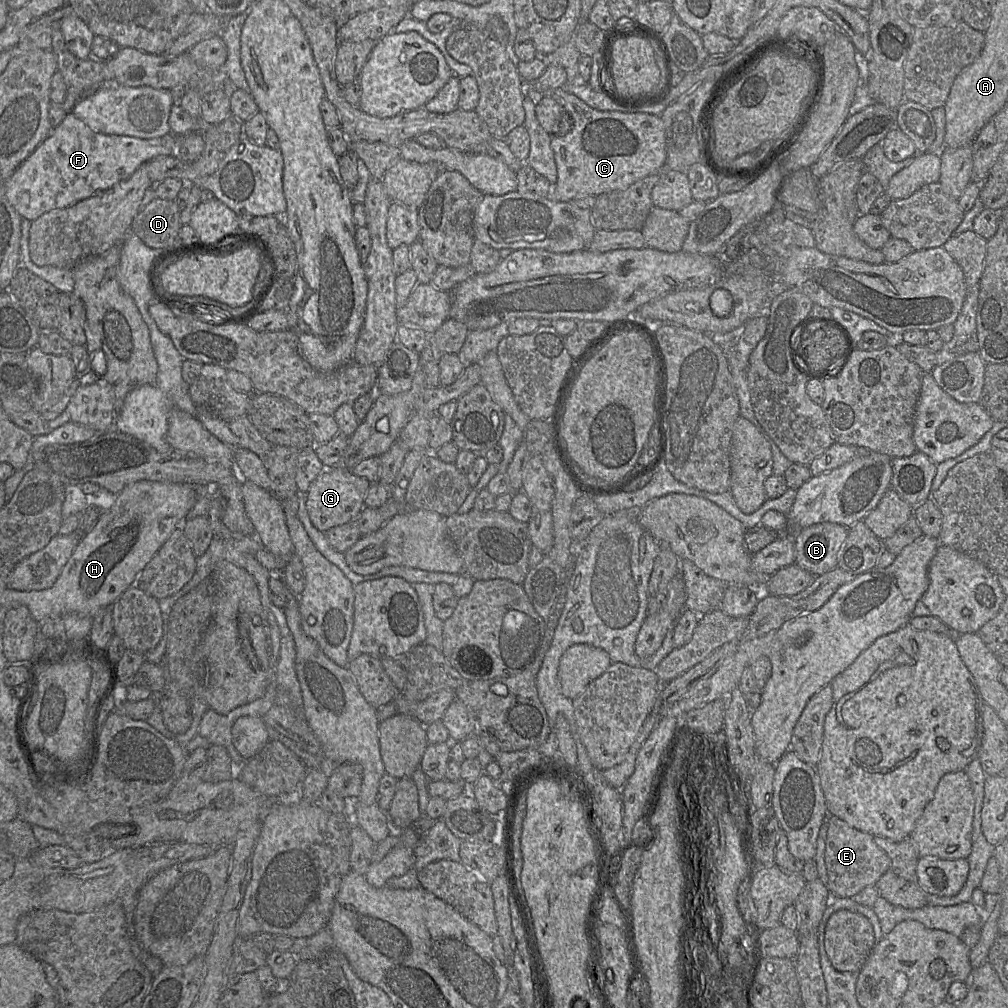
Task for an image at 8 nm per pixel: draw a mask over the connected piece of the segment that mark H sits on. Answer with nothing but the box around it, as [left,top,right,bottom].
[2,480,197,622]

